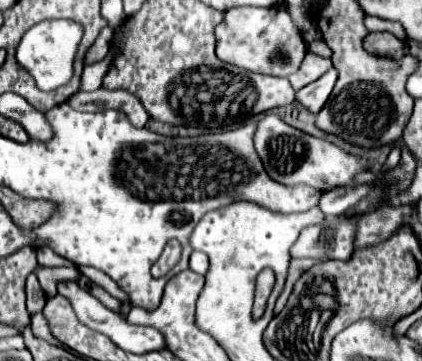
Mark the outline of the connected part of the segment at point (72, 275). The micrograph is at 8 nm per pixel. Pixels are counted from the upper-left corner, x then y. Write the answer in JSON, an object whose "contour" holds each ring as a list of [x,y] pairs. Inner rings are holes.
{"contour":[[[41,267],[37,269],[37,279],[45,291],[47,297],[55,297],[57,295],[57,281],[61,279],[69,279],[69,281],[79,281],[81,273],[77,267]]]}

